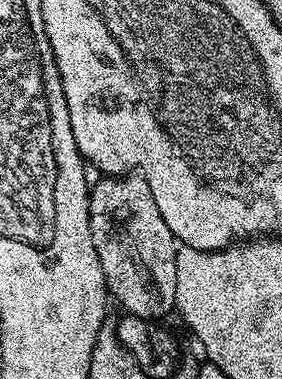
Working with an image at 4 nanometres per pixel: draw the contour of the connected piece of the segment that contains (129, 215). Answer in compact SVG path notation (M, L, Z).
M131 173L110 175L91 186L88 199L91 239L102 264L109 294L120 301L127 314L161 320L175 308L178 242L158 211L149 184Z

